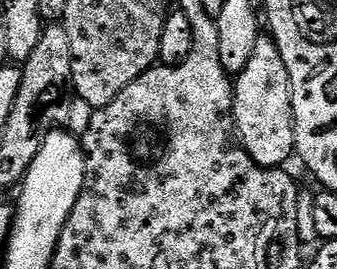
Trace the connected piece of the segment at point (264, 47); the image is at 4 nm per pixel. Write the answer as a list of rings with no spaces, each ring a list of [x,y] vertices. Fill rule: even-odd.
[[[269,34],[259,35],[256,50],[252,50],[252,58],[248,58],[248,66],[244,66],[244,70],[237,73],[234,80],[234,127],[244,151],[262,168],[282,168],[285,160],[295,155],[294,111],[290,97],[288,66],[284,66],[284,58],[274,37]]]

